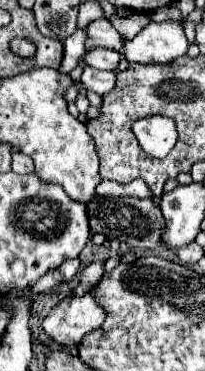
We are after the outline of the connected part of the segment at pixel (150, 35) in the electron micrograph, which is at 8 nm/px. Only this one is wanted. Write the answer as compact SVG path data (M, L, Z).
M168 20L168 22L150 22L132 40L124 44L122 54L126 60L138 64L170 64L170 60L184 56L186 50L188 50L188 40L184 36L184 28L180 26L180 22Z

